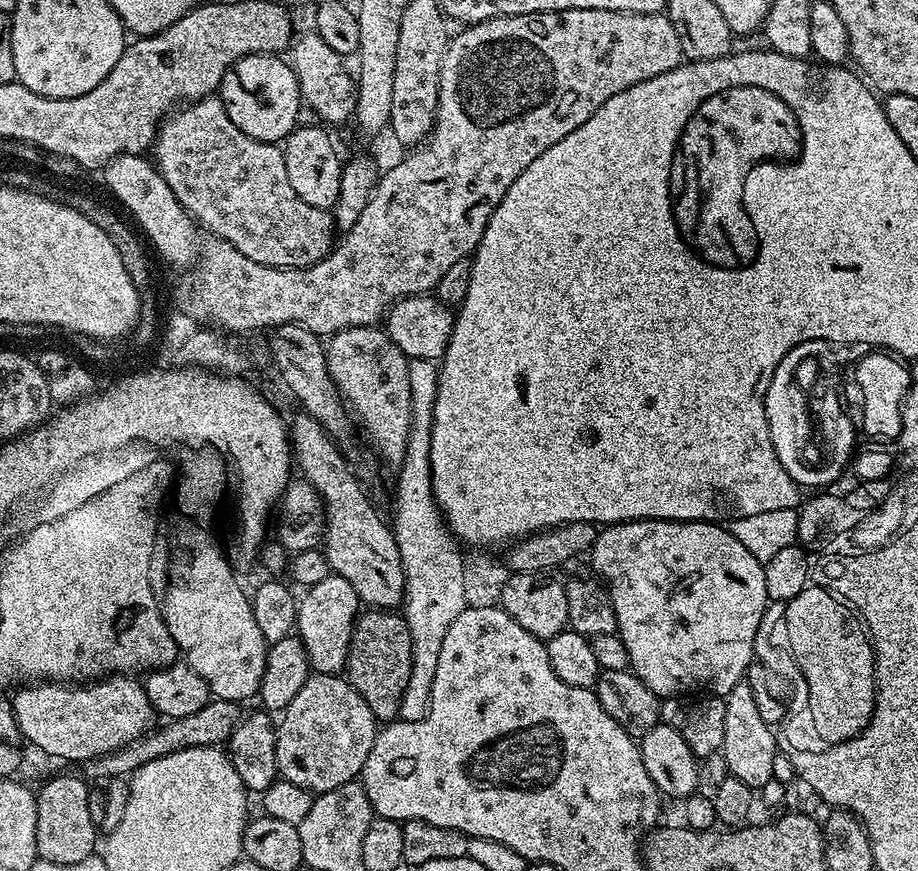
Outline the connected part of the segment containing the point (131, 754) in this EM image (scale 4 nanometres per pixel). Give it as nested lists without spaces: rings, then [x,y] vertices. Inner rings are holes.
[[[209,699],[208,704],[202,706],[202,710],[198,710],[198,714],[186,714],[186,718],[168,720],[161,728],[156,726],[143,732],[138,738],[134,738],[134,742],[126,742],[126,746],[122,746],[110,754],[83,761],[82,768],[85,772],[83,775],[89,781],[101,780],[101,782],[128,778],[139,768],[146,766],[146,762],[154,762],[154,758],[162,758],[166,754],[174,754],[178,750],[187,748],[215,748],[227,745],[233,730],[242,719],[240,708],[241,705],[235,700]]]

